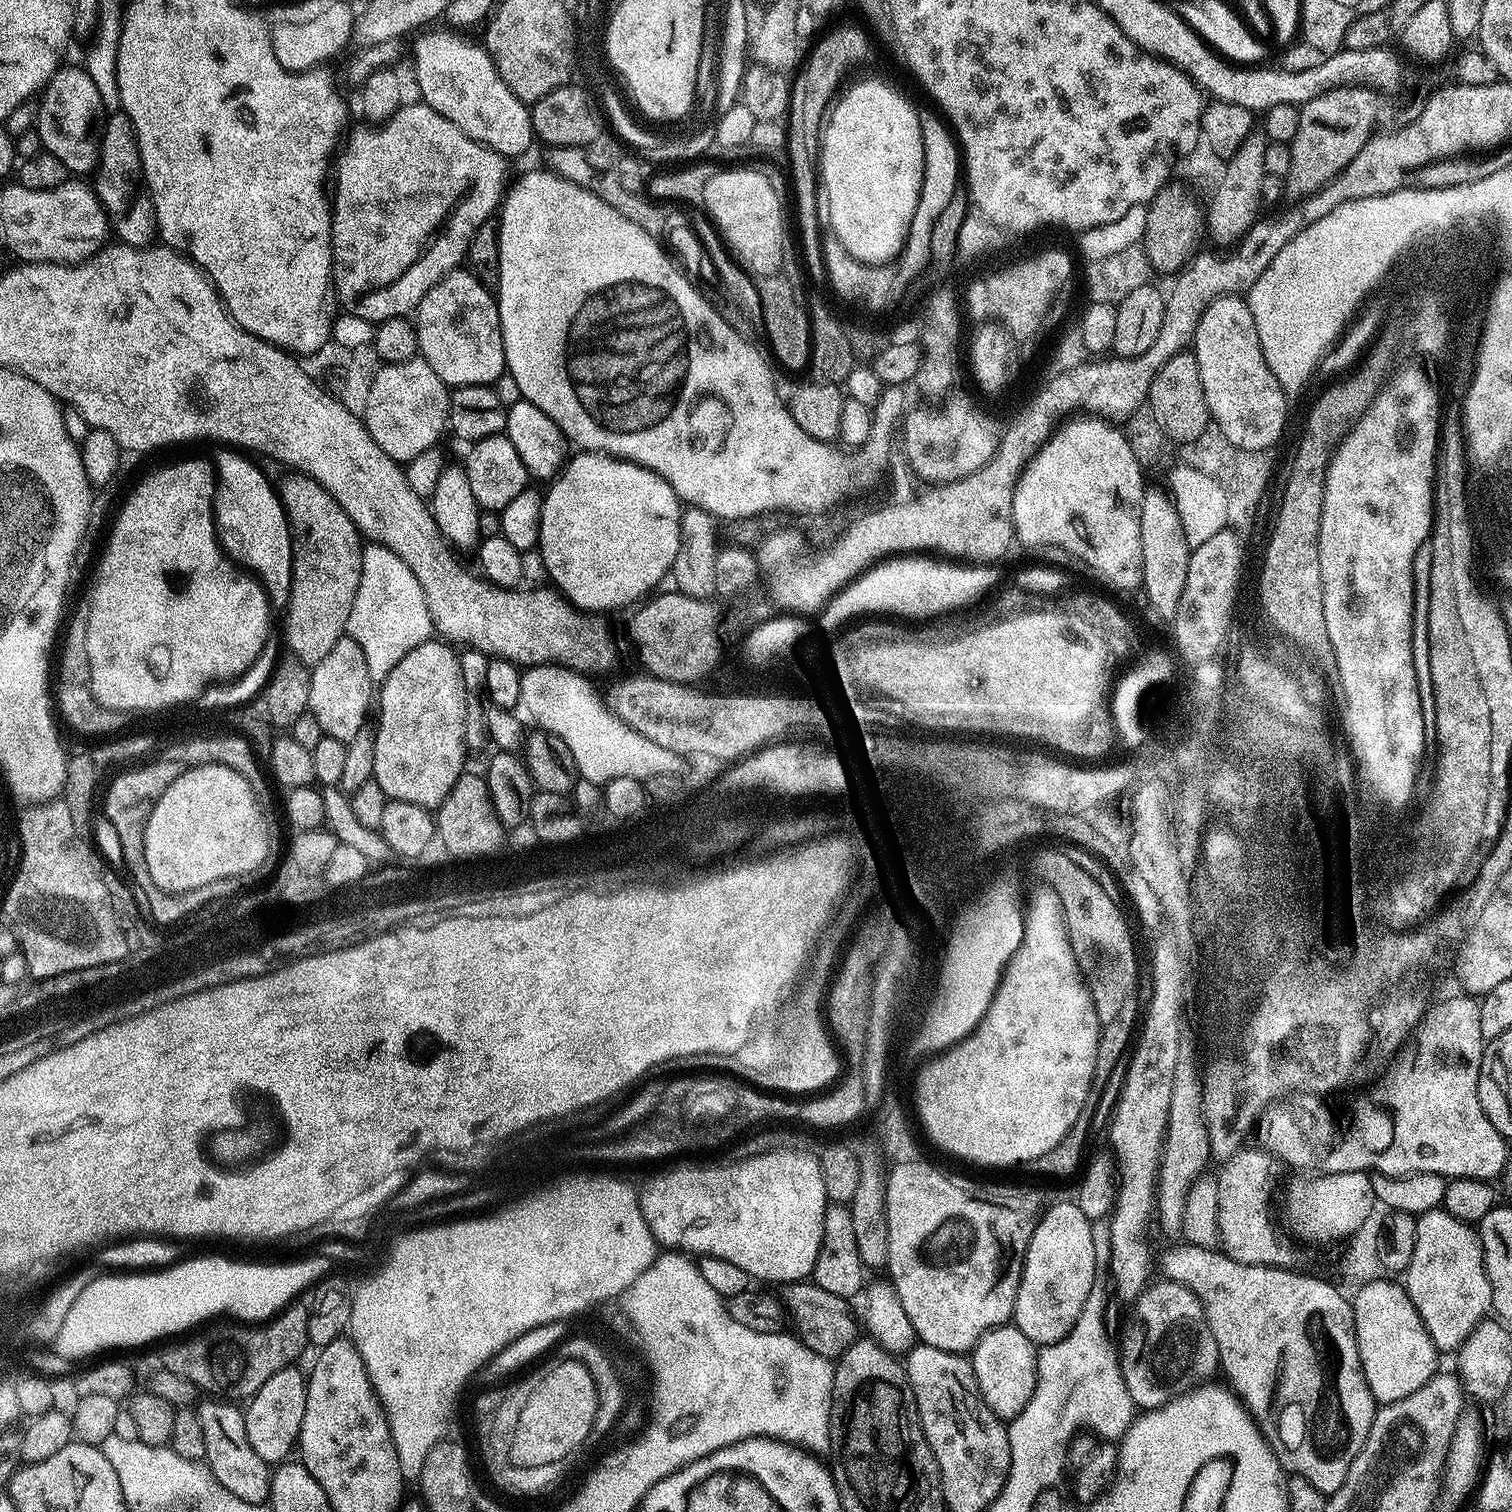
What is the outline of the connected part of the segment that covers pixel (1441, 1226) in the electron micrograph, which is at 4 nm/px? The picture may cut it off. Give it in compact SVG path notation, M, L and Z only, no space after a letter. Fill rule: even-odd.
M1443 1210L1423 1212L1416 1225L1418 1238L1414 1242L1414 1258L1410 1258L1410 1266L1403 1273L1402 1283L1408 1289L1410 1302L1414 1302L1434 1346L1441 1353L1455 1353L1467 1342L1468 1336L1480 1325L1480 1321L1492 1312L1492 1287L1484 1269L1480 1237L1475 1227L1464 1224Z

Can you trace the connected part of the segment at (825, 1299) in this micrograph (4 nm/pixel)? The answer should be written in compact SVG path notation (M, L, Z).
M797 1282L795 1284L783 1285L784 1300L782 1299L782 1308L786 1316L792 1319L791 1331L797 1340L800 1340L810 1350L814 1350L814 1354L822 1354L827 1360L835 1361L843 1354L858 1338L856 1332L856 1324L858 1328L858 1320L852 1317L852 1312L848 1309L849 1301L845 1297L838 1294L826 1294L826 1290L822 1290L815 1282Z

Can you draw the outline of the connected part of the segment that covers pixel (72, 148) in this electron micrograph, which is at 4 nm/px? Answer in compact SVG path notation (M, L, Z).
M82 66L57 68L44 85L39 101L40 109L34 127L40 135L43 151L54 154L54 158L58 158L58 162L62 162L69 173L91 173L100 157L98 125L102 120L100 112L105 111L105 106L98 94L98 86L94 86L88 71Z

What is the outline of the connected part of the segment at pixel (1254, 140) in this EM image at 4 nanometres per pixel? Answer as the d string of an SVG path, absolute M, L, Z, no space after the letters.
M1254 130L1234 155L1227 157L1222 182L1211 193L1212 205L1206 208L1206 232L1220 246L1230 246L1246 235L1256 223L1260 212L1260 195L1264 192L1264 155L1269 139L1263 131Z

